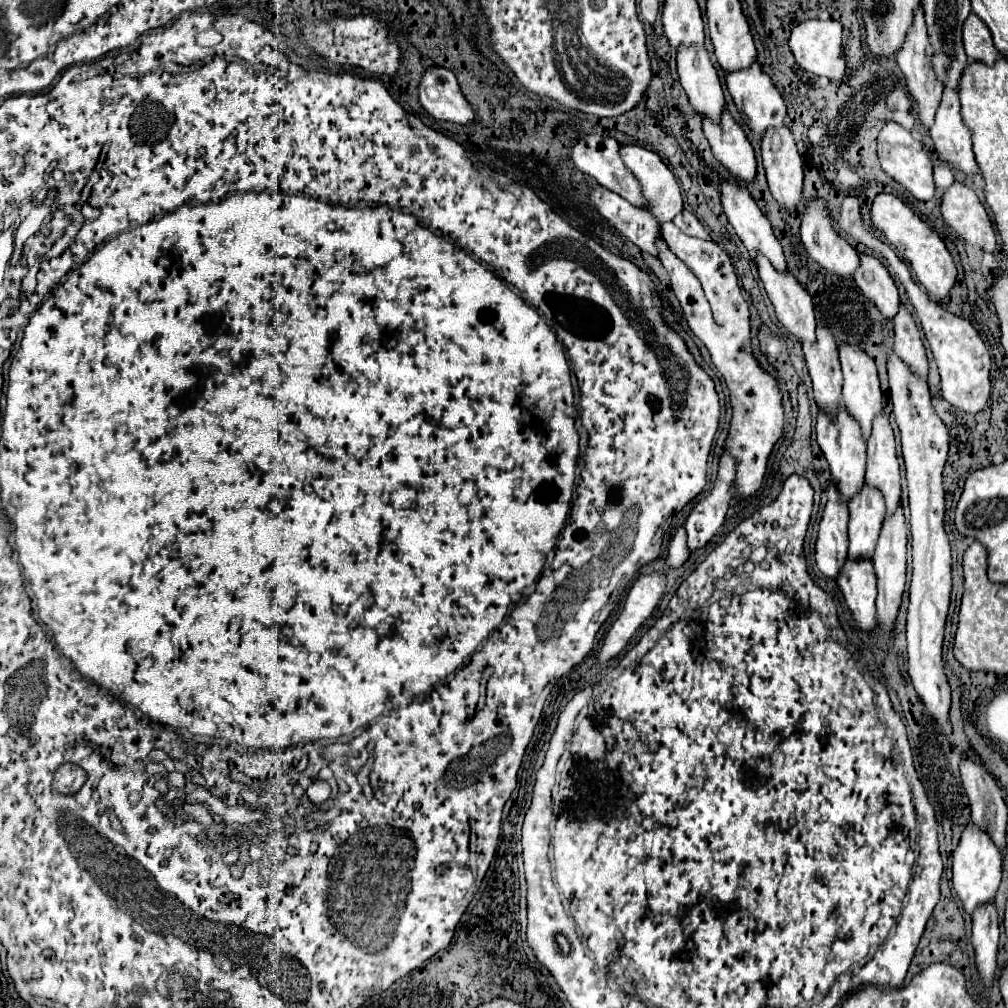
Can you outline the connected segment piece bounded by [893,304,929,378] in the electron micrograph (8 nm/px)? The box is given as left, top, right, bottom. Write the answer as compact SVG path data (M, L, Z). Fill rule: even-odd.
M901 304L897 316L895 316L895 338L893 338L893 352L895 356L899 356L915 376L919 378L927 378L927 354L925 354L925 346L921 342L919 330L913 322L913 316L909 314L909 310Z

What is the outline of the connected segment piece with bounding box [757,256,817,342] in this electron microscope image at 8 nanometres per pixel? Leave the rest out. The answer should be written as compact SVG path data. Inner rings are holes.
M763 256L757 258L759 278L773 302L779 322L801 342L815 342L815 312L811 296L801 288L791 272L777 272Z

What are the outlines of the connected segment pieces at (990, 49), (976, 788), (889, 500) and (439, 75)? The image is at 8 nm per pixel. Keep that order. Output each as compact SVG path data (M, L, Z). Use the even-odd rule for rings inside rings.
M973 12L969 14L969 18L963 24L963 44L965 44L965 52L971 60L981 60L991 66L999 56L997 48L993 46L989 28Z
M971 760L961 762L961 780L971 806L971 820L985 830L999 852L1007 854L1007 806L993 776Z
M877 416L873 434L867 442L867 476L865 482L877 488L887 504L887 514L895 514L901 506L899 462L895 454L895 436L887 416Z
M431 66L421 76L419 102L437 120L469 124L475 118L475 112L459 90L455 74L443 66Z

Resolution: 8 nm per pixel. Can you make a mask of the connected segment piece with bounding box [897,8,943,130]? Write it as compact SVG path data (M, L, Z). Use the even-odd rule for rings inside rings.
M919 8L919 12L915 14L915 28L911 28L911 36L907 36L907 44L903 44L903 52L899 52L899 56L897 56L897 64L899 64L905 80L907 80L907 92L911 94L911 98L917 104L919 120L921 120L923 128L929 130L935 124L935 114L937 114L937 108L941 102L943 86L937 82L935 72L931 68L931 44L927 40L923 8Z

